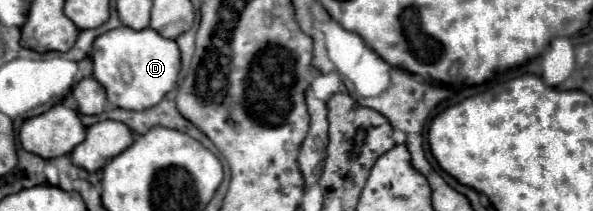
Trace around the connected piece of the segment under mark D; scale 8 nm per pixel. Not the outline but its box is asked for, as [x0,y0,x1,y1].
[92,26,182,110]

